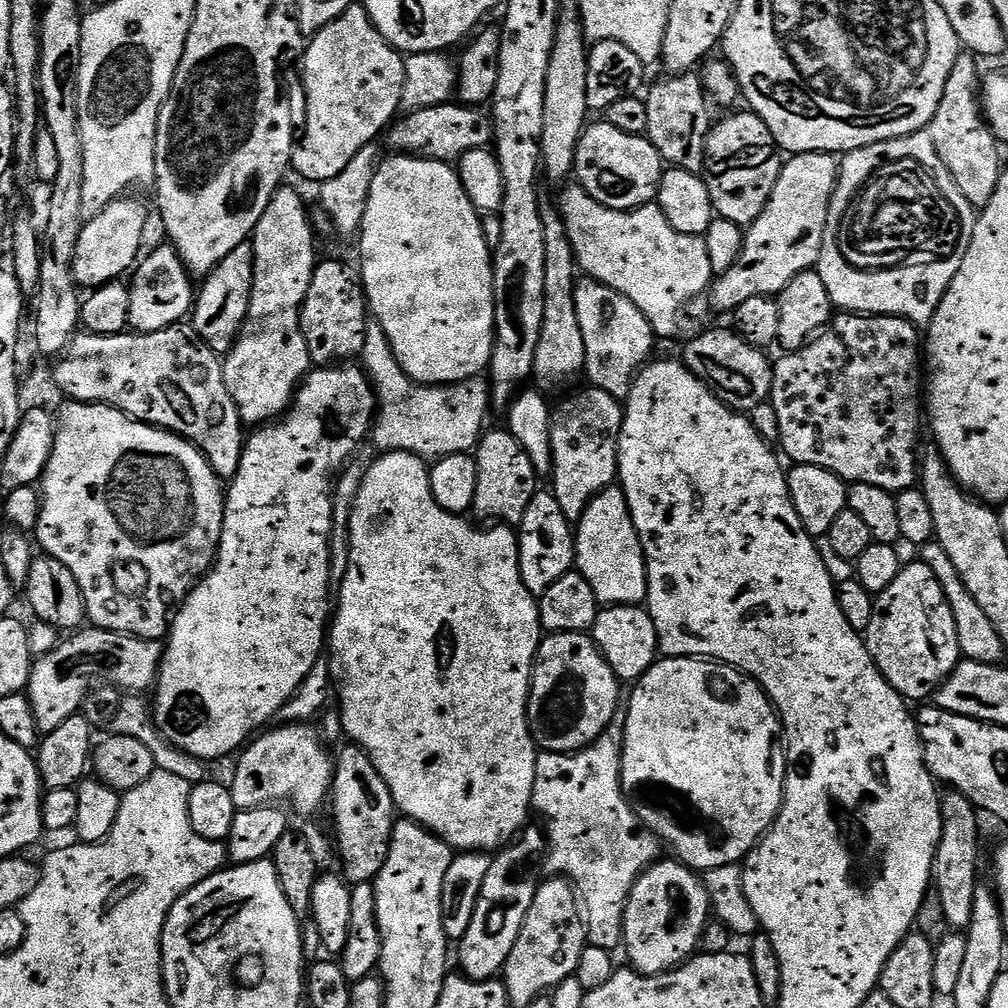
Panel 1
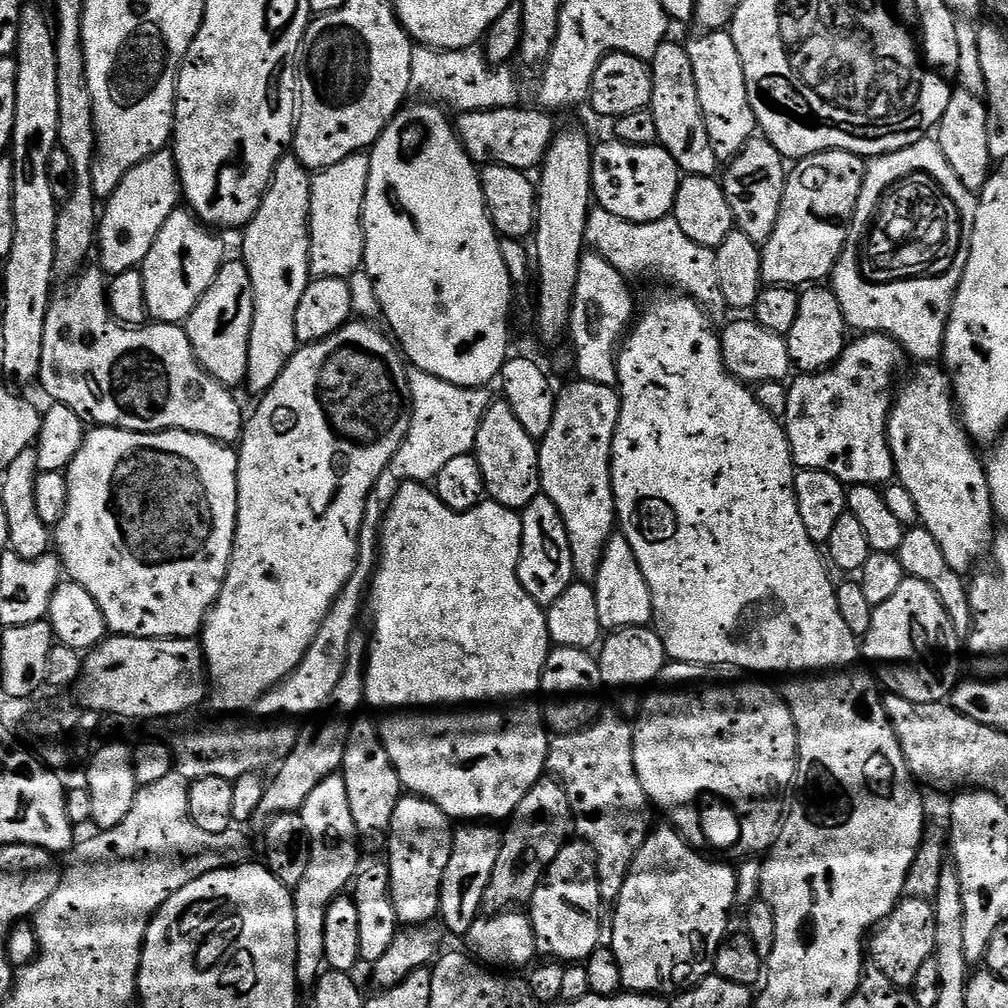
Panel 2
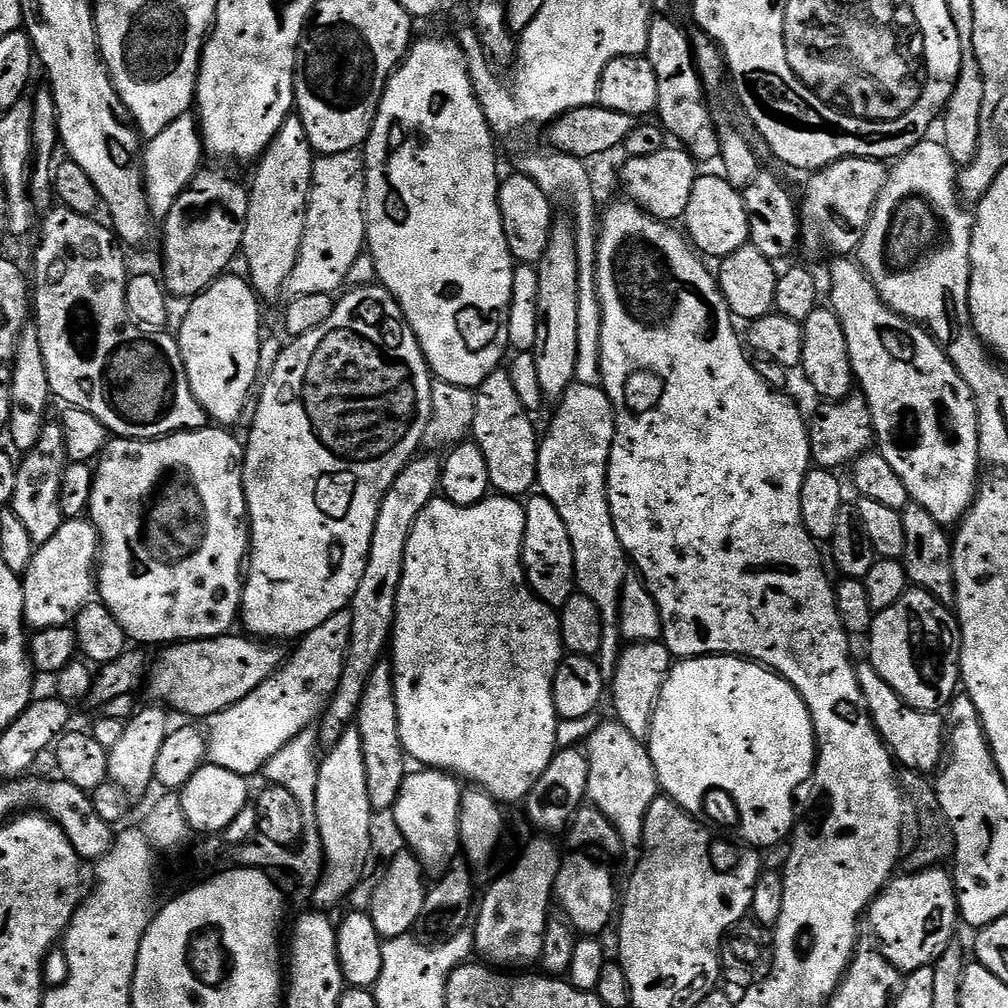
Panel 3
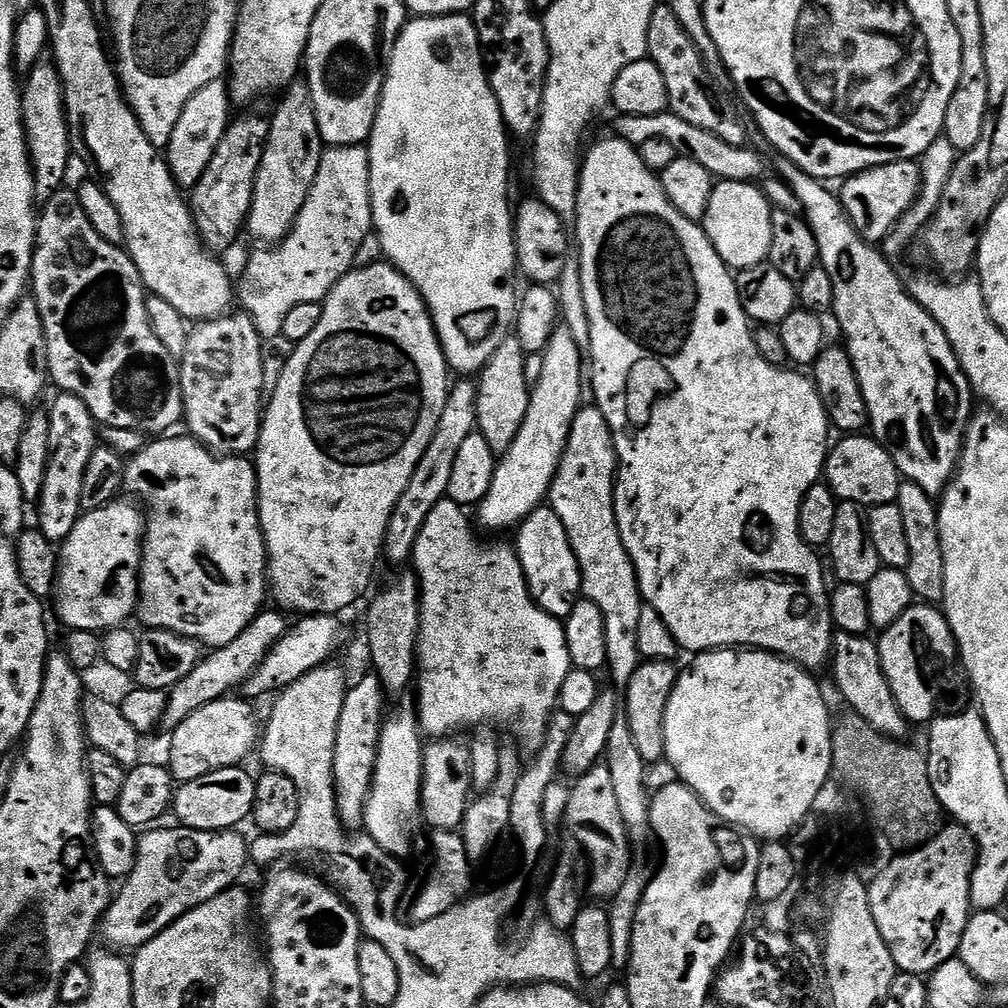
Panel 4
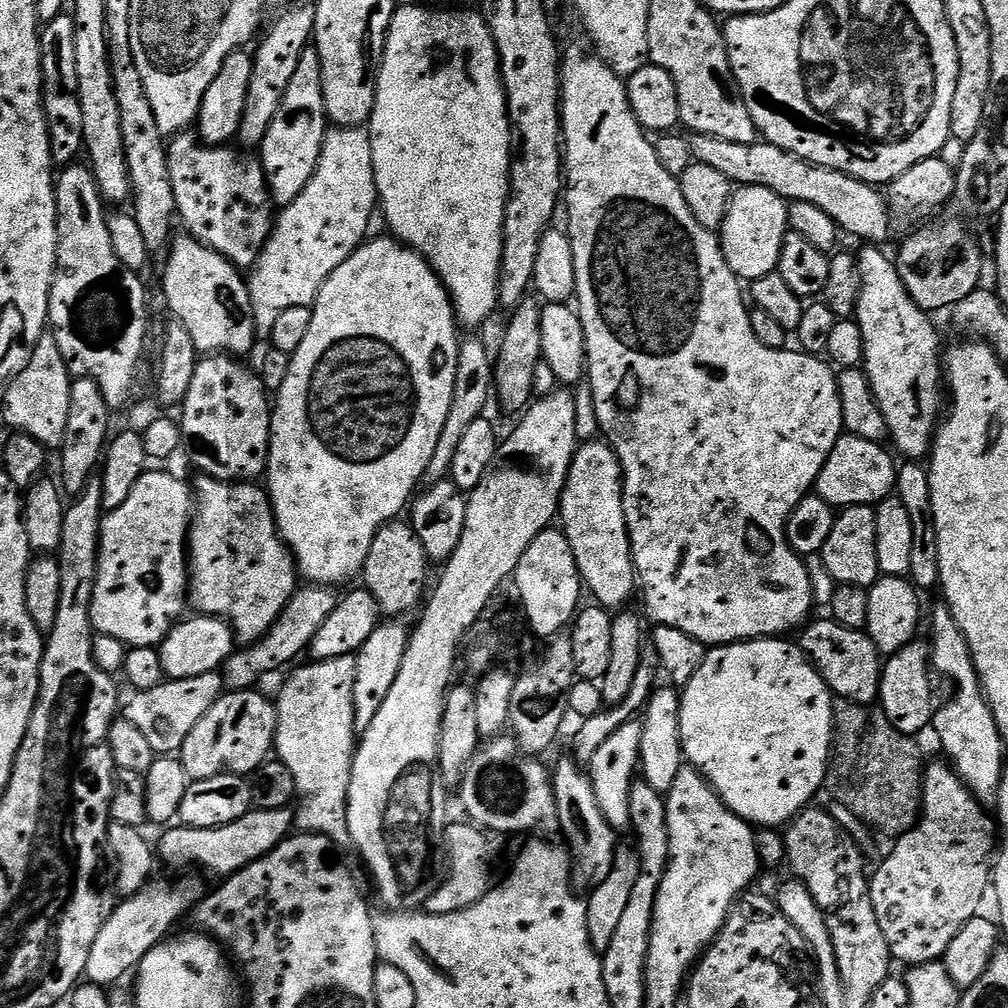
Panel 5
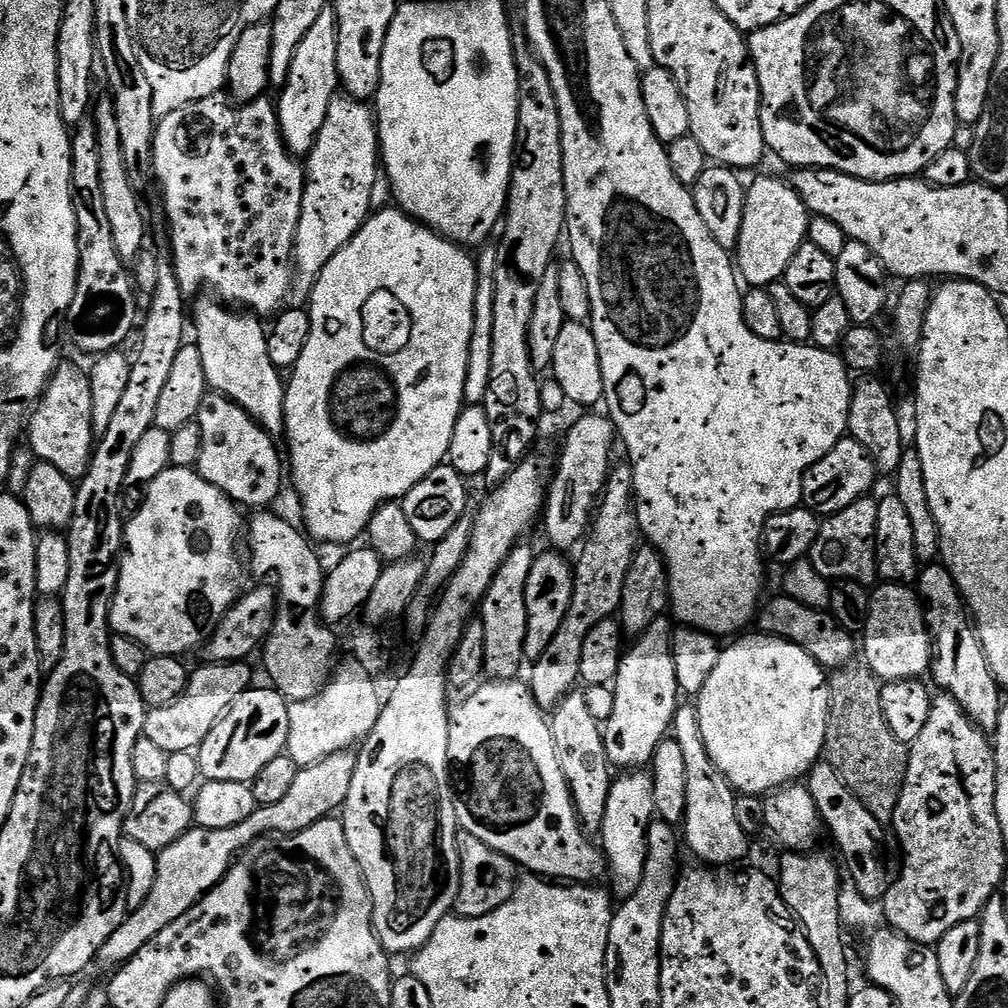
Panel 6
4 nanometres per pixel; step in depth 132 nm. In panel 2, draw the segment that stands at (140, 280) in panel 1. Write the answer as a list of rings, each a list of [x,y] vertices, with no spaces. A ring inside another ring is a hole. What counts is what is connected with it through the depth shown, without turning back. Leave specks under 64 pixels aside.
[[[177,210],[170,214],[170,218],[166,218],[142,265],[146,306],[153,321],[179,325],[187,321],[194,306],[198,306],[202,294],[206,294],[210,282],[214,282],[218,270],[226,262],[224,244],[216,236],[219,235],[197,220],[191,211]]]

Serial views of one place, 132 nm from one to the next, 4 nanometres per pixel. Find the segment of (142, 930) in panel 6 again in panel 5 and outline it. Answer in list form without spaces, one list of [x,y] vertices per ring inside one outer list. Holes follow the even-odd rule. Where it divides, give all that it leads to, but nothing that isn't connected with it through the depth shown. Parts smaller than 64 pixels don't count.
[[[289,807],[278,810],[253,808],[242,818],[222,827],[194,828],[188,825],[169,827],[163,831],[165,833],[159,844],[157,842],[156,852],[159,859],[161,856],[172,868],[186,868],[196,864],[220,876],[219,878],[227,878],[246,865],[260,860],[266,853],[272,852],[281,841],[288,838],[295,822],[295,813]]]

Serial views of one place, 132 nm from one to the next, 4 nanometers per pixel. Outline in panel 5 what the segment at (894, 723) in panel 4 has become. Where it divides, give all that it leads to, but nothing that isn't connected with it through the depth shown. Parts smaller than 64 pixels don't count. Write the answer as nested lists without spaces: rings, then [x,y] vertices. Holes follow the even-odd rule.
[[[831,618],[815,620],[813,619],[799,633],[801,636],[800,640],[798,639],[798,647],[812,661],[816,673],[827,682],[833,697],[853,706],[858,704],[875,705],[880,698],[882,654],[868,637],[867,631],[850,630]]]

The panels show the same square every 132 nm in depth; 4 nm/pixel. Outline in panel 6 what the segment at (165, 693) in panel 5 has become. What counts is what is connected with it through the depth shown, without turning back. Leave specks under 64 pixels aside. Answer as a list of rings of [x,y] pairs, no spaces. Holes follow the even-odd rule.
[[[204,662],[201,668],[191,669],[186,690],[174,702],[158,708],[148,708],[142,735],[150,738],[167,752],[196,752],[201,742],[230,710],[242,693],[253,687],[252,672],[247,663],[213,664]]]

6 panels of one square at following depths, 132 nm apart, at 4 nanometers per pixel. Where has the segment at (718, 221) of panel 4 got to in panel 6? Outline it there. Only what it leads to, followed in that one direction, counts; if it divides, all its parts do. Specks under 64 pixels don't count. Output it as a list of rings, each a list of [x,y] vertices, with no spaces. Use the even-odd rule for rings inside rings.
[[[760,176],[747,185],[744,194],[742,230],[734,249],[734,264],[745,285],[768,288],[783,281],[790,258],[798,254],[798,246],[808,240],[810,213],[798,198],[791,183],[775,180],[772,176]]]

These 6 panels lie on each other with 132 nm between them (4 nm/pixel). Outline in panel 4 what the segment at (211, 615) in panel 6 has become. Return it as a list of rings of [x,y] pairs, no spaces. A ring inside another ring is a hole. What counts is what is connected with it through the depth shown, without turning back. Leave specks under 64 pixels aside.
[[[113,502],[93,512],[83,513],[72,533],[62,541],[58,552],[54,601],[56,600],[56,612],[65,624],[65,629],[103,634],[114,628],[125,627],[129,623],[128,619],[137,615],[140,599],[140,553],[144,543],[146,516],[135,503],[120,503]]]

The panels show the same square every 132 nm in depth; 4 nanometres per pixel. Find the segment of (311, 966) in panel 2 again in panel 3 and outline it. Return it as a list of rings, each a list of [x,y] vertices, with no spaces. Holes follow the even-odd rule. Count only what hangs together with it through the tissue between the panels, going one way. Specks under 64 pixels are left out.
[[[345,727],[344,737],[327,749],[328,757],[319,761],[320,778],[316,783],[316,826],[320,830],[318,843],[322,849],[322,873],[313,887],[313,904],[317,909],[328,908],[346,900],[361,885],[364,872],[368,868],[368,859],[372,856],[372,816],[374,809],[370,802],[370,790],[366,786],[366,758],[360,737],[360,729]]]

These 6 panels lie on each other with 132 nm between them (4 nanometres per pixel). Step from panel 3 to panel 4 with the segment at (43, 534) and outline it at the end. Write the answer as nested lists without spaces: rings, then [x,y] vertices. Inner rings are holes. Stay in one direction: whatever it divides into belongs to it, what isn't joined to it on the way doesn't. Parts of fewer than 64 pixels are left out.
[[[60,392],[52,400],[52,408],[47,409],[50,422],[50,450],[46,466],[46,482],[42,482],[42,494],[34,505],[35,527],[50,543],[59,545],[74,530],[82,515],[82,477],[90,462],[90,454],[98,446],[98,425],[90,414],[86,402],[69,392]]]

